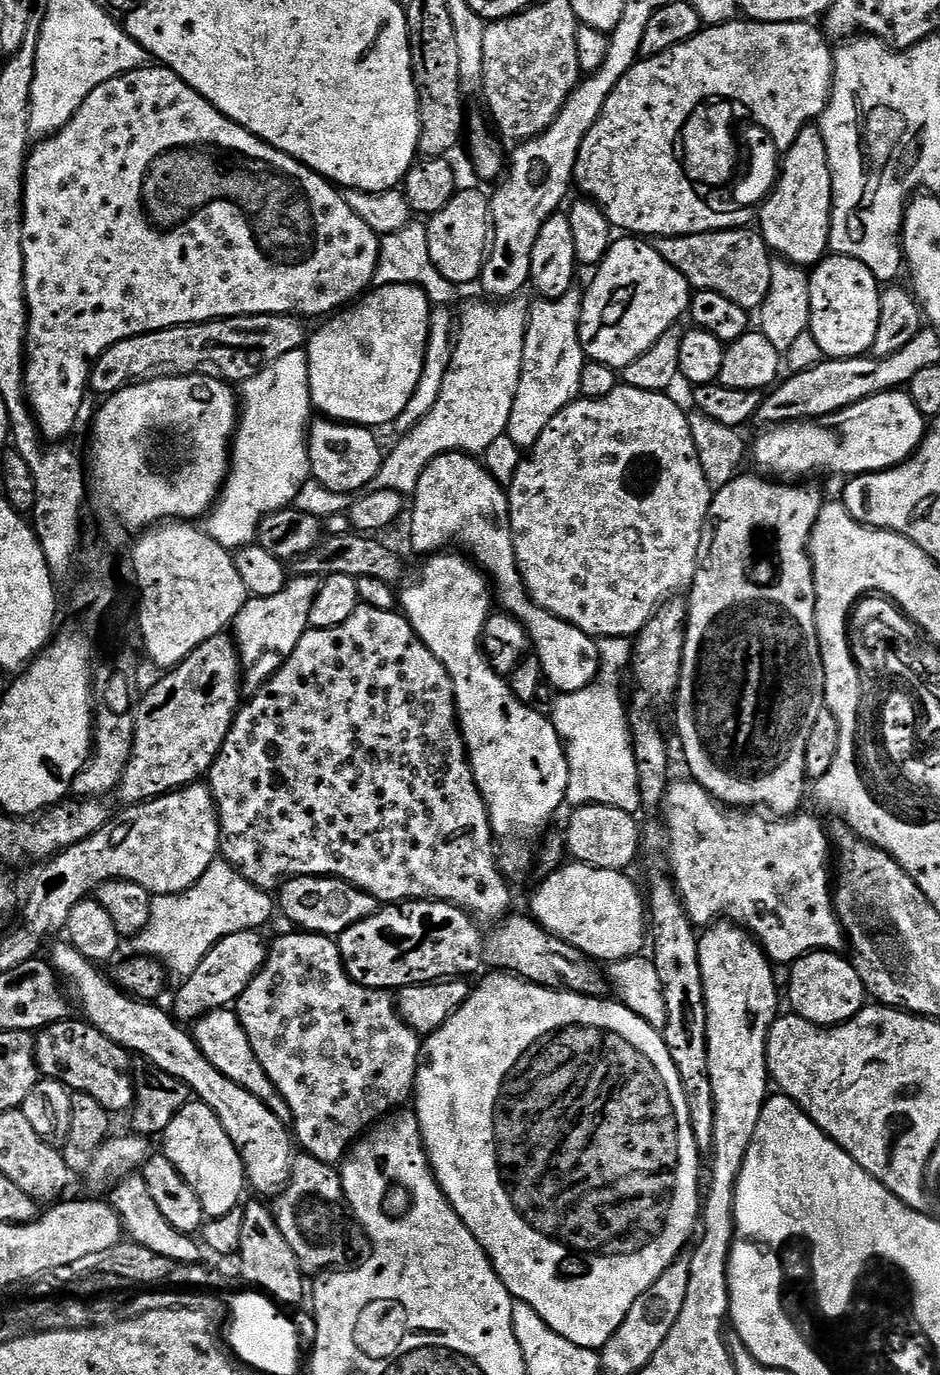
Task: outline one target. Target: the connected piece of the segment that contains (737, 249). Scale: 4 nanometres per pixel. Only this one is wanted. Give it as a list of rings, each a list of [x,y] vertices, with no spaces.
[[[747,227],[725,228],[719,232],[699,232],[689,236],[657,236],[654,240],[654,247],[678,274],[686,277],[693,289],[702,292],[713,292],[722,294],[722,298],[730,298],[738,306],[742,306],[749,313],[755,313],[766,298],[770,290],[770,270],[772,269],[773,257],[770,249],[764,242],[759,231],[748,232]]]

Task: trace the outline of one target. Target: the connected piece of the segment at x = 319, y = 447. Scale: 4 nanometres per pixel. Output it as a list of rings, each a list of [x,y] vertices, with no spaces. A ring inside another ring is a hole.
[[[320,418],[311,425],[308,434],[308,457],[312,467],[311,479],[322,482],[335,492],[349,494],[367,489],[368,483],[378,474],[382,451],[371,427],[358,424],[341,424],[327,418]]]

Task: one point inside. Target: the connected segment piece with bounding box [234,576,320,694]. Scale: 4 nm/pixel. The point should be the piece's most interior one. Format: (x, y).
(267, 629)

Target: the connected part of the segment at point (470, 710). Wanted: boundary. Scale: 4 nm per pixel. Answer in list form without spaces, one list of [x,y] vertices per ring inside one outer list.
[[[432,554],[427,557],[428,560],[424,564],[424,569],[420,572],[420,581],[417,584],[409,586],[405,592],[401,591],[398,596],[398,604],[402,609],[403,615],[407,616],[412,629],[418,634],[418,638],[423,642],[429,650],[434,654],[434,658],[438,658],[442,662],[442,666],[446,666],[446,670],[452,679],[454,686],[454,694],[456,695],[456,710],[460,721],[460,732],[464,735],[464,746],[466,749],[466,759],[468,765],[472,768],[472,773],[476,779],[478,790],[484,796],[484,801],[488,807],[488,817],[492,823],[493,833],[497,837],[500,836],[504,840],[512,840],[519,834],[520,828],[525,828],[528,832],[536,832],[539,828],[544,828],[548,824],[548,819],[559,810],[565,807],[566,797],[568,795],[568,753],[564,750],[564,741],[560,739],[556,732],[551,719],[544,712],[537,710],[535,707],[523,704],[517,696],[512,695],[512,689],[509,681],[503,676],[497,676],[496,672],[488,664],[488,657],[484,654],[482,647],[482,637],[484,627],[488,622],[488,617],[494,612],[494,592],[490,587],[490,581],[483,571],[467,555],[456,554],[460,556],[448,556],[452,554]]]

